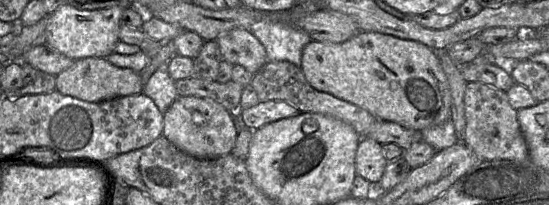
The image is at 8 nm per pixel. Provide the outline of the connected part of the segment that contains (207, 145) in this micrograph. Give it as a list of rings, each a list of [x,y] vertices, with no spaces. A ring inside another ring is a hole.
[[[177,96],[163,116],[162,135],[177,149],[197,159],[215,159],[231,153],[237,138],[237,120],[221,104],[202,97]]]

